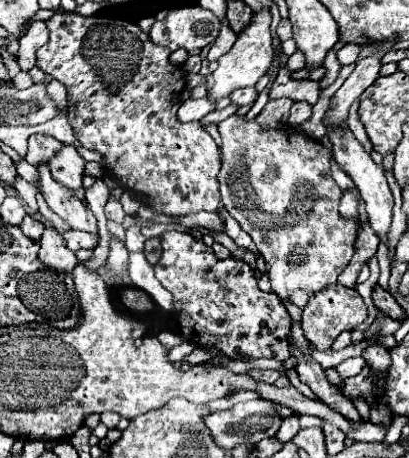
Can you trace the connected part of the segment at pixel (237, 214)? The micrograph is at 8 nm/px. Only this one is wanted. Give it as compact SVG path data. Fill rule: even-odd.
M237 114L219 122L217 128L221 134L219 186L223 208L253 238L257 250L263 254L269 264L269 280L275 294L283 302L291 300L303 308L317 290L337 284L337 276L345 270L355 252L353 244L359 222L339 212L343 192L331 178L331 150L297 128L279 126L265 130L255 120L245 120Z

